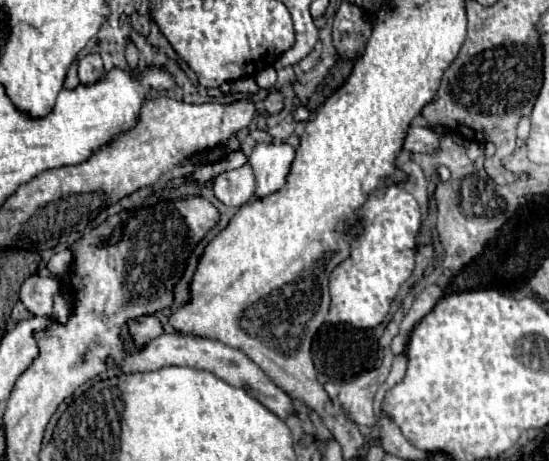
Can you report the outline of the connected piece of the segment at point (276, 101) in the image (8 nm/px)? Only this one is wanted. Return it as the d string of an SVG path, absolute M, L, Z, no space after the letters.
M270 91L268 97L264 101L260 101L260 109L268 111L268 113L278 113L282 109L282 105L284 105L284 97L278 91Z

